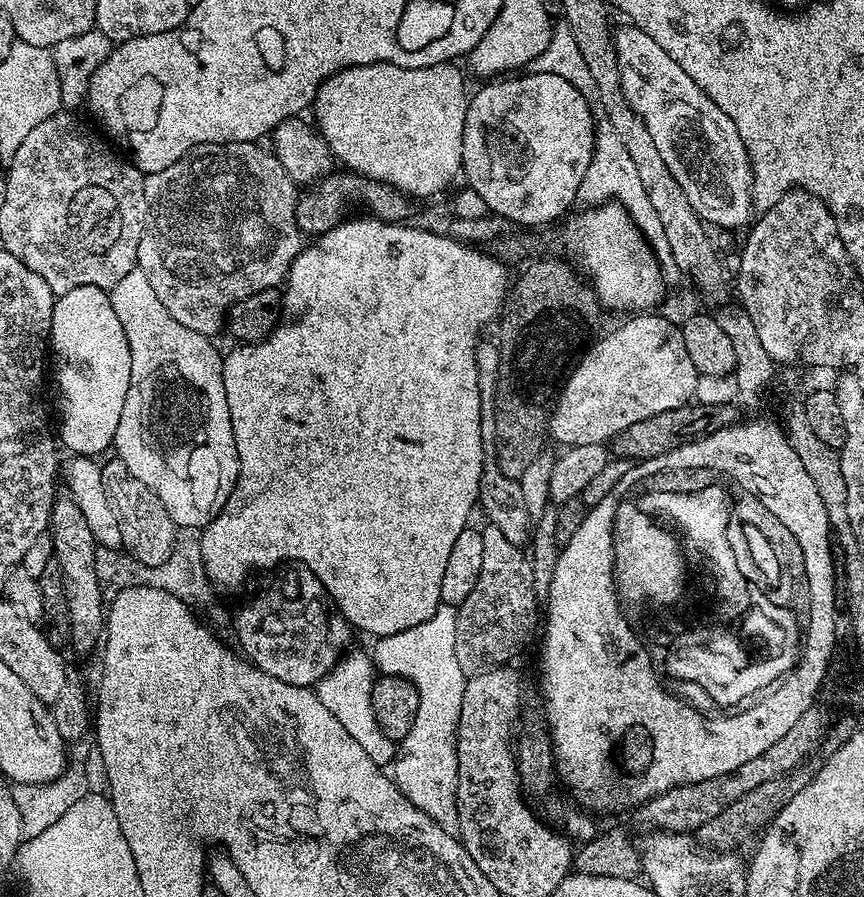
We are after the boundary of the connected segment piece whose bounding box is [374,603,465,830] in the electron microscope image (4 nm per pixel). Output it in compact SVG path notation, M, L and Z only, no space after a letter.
M441 603L430 618L420 620L418 626L404 628L398 634L379 637L375 641L374 664L381 673L388 676L401 676L416 687L415 716L410 732L398 744L390 775L396 781L401 794L422 814L426 814L438 826L449 830L456 826L456 723L462 710L462 694L465 677L458 666L457 655L454 654L455 640L455 607Z

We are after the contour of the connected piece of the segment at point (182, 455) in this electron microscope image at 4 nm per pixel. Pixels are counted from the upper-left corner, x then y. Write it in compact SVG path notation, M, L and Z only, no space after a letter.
M169 313L165 316L118 316L118 322L122 322L122 330L126 330L126 342L130 346L130 390L126 390L122 418L118 418L114 441L115 455L124 463L126 470L130 470L134 479L142 482L142 486L156 497L163 515L172 519L181 529L199 530L216 517L218 509L236 485L240 473L238 450L234 446L234 426L230 426L230 406L226 406L226 390L222 386L222 352L212 345L213 341L209 337L198 334L198 330L182 326L182 322L170 318Z

